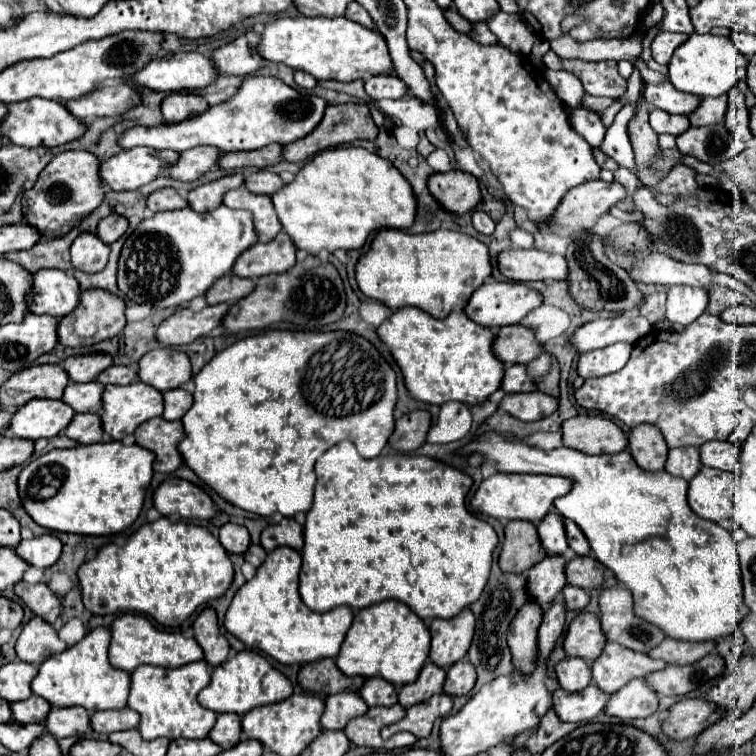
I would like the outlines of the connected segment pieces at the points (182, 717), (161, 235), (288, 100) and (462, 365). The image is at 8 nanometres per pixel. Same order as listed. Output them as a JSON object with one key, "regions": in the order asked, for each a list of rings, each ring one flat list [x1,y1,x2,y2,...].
{"regions":[[[207,661,187,663,177,669,163,669,153,665,141,665,131,673,129,707,141,715,139,733,143,739,203,739,215,725,215,713,199,705,197,695,211,681,211,667]],[[225,205,217,207,209,213,197,213,193,209,179,209,179,211,161,211,143,223,127,237,121,257,119,257,119,289,135,303,147,303,155,309,165,307,179,307,195,299,197,295,205,295,207,289,227,275,237,257,247,251,251,245,257,243,257,233,253,229,253,215,247,211,235,211]],[[251,75,243,81,235,97,231,97,221,105,211,105,205,113,201,113,201,117,191,117,175,125,131,127,121,135,119,145,123,149,147,145,153,149,173,149,177,153,199,145,215,145,223,153,253,151,269,143,287,145,311,133,321,123,325,107,327,107,325,99,317,95,305,95,303,91,299,93,297,89,285,85,277,77]],[[403,307,379,325,377,335,401,367,409,393,419,401,431,405,443,405,447,401,483,405,501,387,505,365,491,351,495,333,471,321,465,313,451,313,441,321,417,307]]]}

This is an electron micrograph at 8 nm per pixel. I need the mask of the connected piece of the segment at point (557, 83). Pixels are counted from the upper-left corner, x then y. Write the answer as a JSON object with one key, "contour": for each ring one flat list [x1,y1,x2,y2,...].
{"contour":[[545,71,545,79,551,83,551,87,557,91,557,95,561,97,561,101,573,109,581,109,583,107,583,87,581,81,577,77,573,77,573,73,567,71]]}

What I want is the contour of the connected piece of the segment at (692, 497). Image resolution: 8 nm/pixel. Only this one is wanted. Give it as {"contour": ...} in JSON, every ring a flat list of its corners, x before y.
{"contour":[[701,467,699,473,689,481,687,499,691,509,699,517,715,523,731,517,733,501,729,489,733,487,735,479,737,479,735,473]]}

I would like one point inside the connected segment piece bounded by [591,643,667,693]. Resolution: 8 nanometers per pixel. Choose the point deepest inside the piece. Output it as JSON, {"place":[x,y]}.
{"place":[616,666]}

